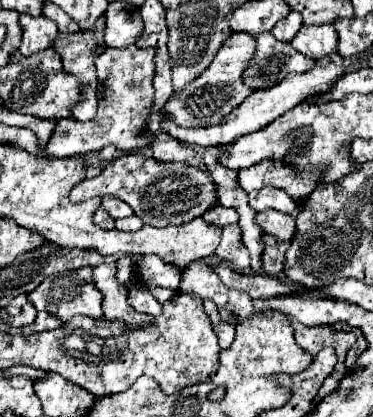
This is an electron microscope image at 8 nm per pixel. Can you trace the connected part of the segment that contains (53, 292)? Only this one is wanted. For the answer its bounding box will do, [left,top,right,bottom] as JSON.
[29,266,103,322]

